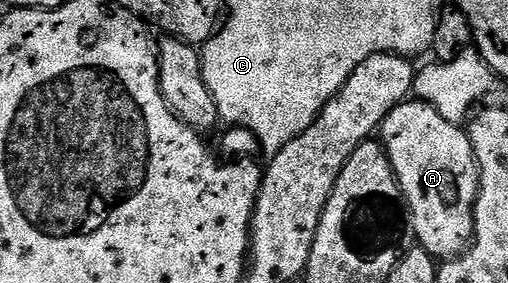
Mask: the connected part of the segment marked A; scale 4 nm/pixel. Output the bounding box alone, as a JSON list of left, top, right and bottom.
[381,98,479,258]

